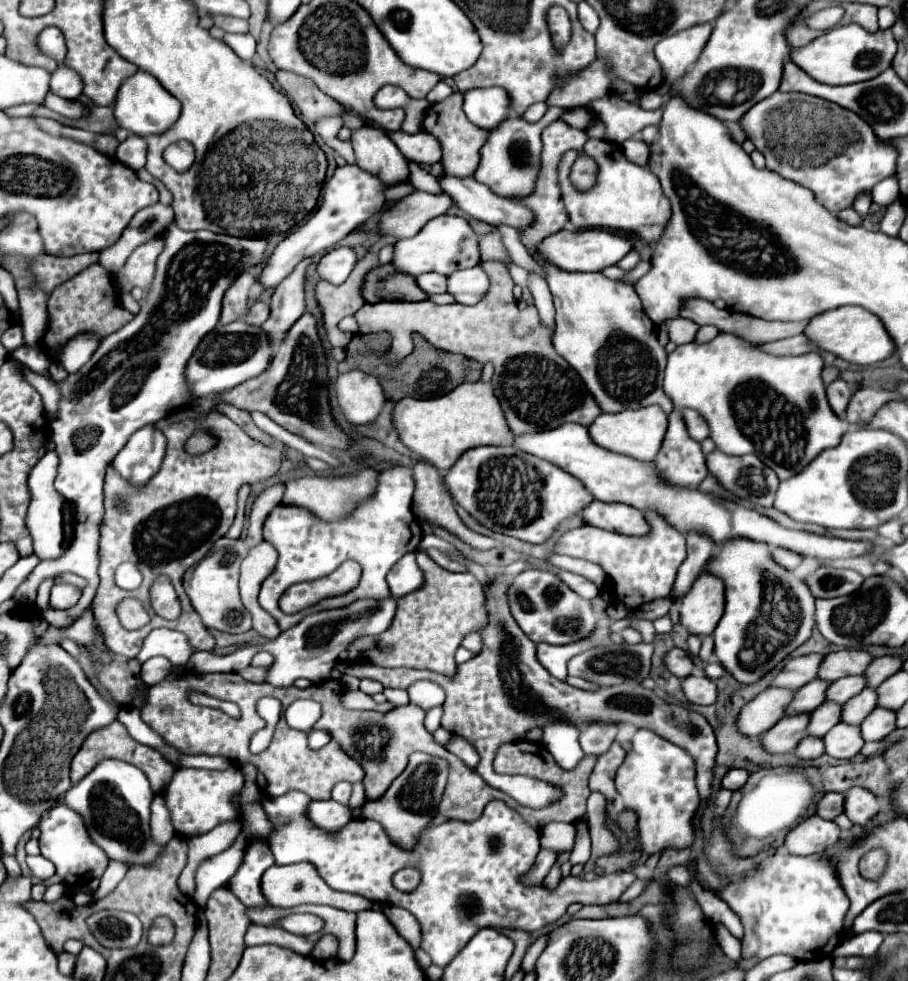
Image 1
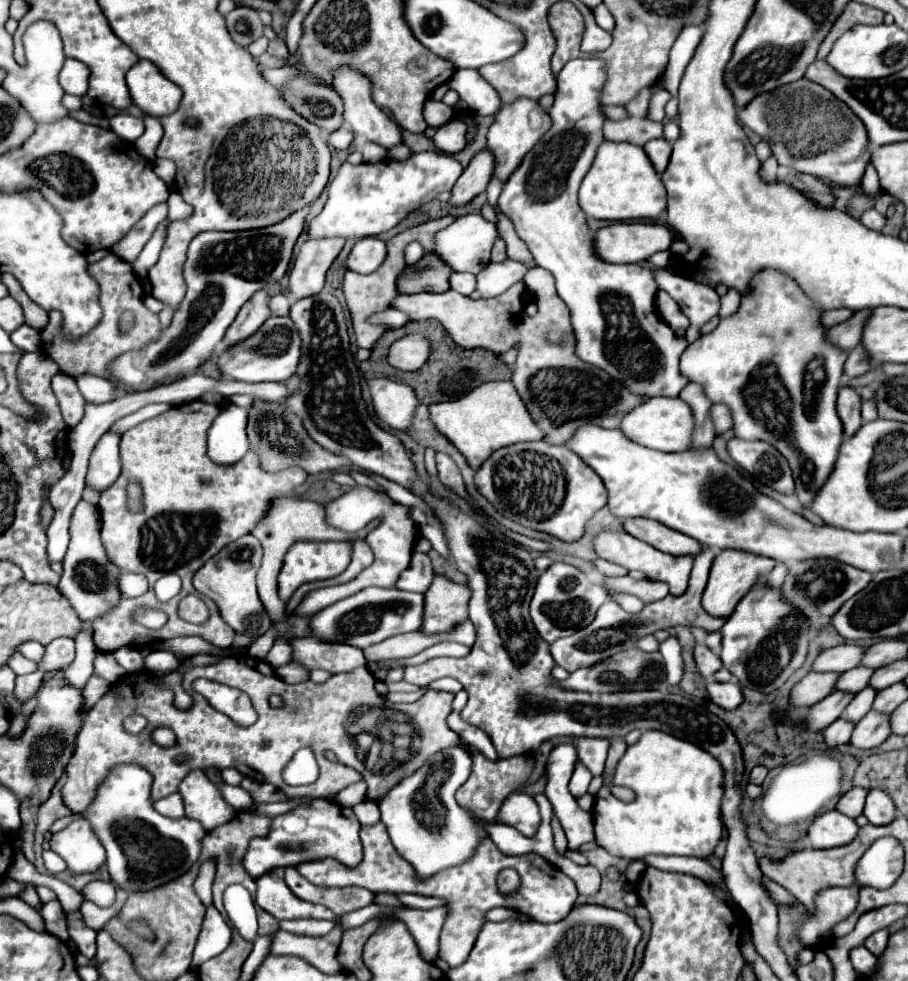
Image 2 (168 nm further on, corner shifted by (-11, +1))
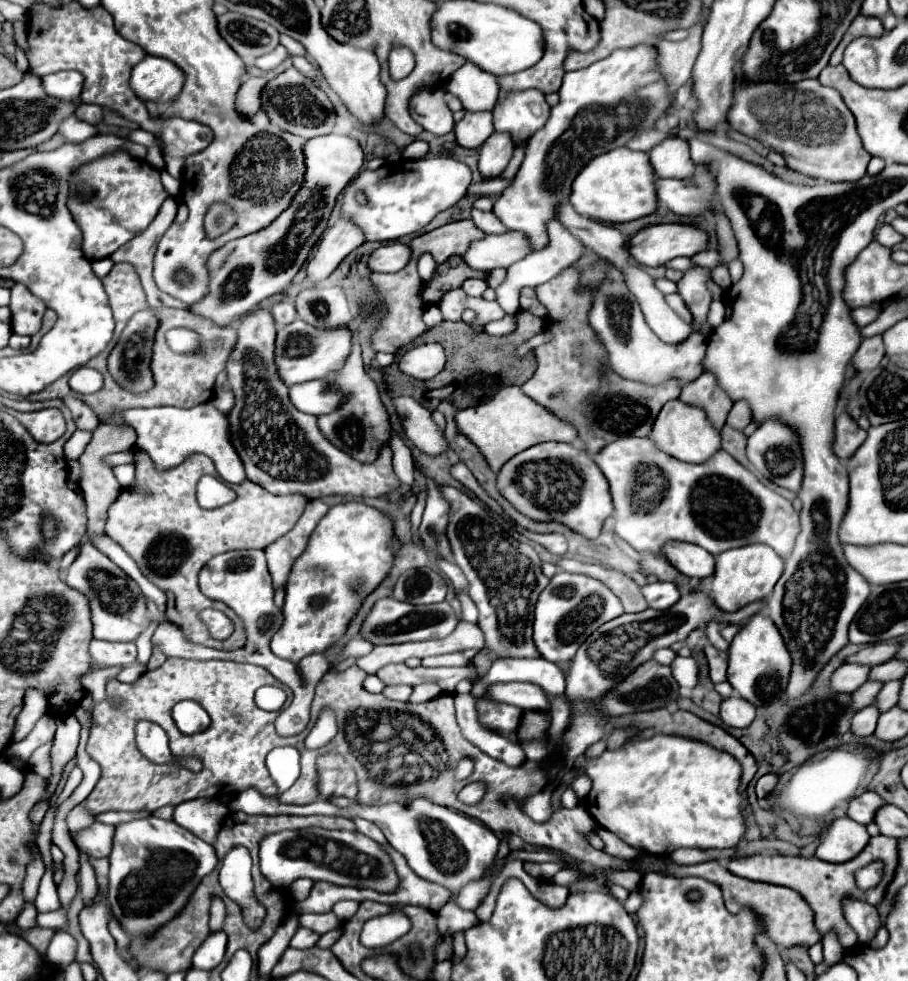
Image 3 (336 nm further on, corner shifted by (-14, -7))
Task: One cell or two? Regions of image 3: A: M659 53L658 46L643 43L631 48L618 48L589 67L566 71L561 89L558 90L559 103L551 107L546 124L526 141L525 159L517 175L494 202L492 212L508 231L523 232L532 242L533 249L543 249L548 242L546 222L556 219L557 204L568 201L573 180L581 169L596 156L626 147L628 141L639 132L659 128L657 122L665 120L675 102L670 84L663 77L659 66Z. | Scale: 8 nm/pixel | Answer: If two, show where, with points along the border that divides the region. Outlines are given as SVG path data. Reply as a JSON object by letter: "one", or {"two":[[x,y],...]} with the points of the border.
{"A":"one"}

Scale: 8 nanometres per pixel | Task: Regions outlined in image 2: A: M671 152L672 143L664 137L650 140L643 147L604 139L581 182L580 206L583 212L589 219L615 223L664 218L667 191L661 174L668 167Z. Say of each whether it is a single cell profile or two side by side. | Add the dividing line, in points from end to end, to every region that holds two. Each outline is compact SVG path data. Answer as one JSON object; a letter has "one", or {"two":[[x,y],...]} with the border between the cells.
{"A":{"two":[[643,147],[652,167],[660,175]]}}

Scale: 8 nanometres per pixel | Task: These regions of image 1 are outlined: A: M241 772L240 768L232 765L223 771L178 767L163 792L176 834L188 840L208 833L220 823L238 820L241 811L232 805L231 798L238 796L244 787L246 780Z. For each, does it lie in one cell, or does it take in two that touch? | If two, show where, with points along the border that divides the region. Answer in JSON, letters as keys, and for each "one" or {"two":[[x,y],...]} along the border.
{"A":"one"}

